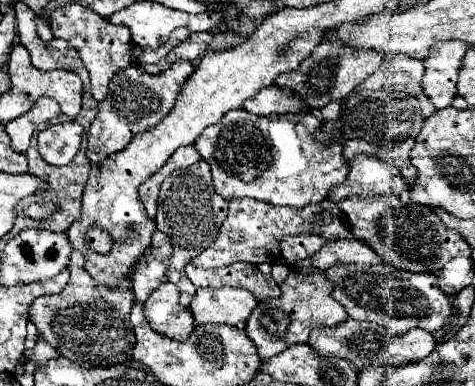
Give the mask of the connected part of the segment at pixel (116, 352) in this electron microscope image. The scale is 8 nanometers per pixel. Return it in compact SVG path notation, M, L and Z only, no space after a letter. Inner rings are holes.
M72 250L70 256L70 280L66 288L56 296L40 296L30 306L30 322L36 326L38 334L54 346L62 356L78 362L86 368L108 368L124 364L134 350L134 330L130 326L130 308L134 304L134 294L130 278L118 288L106 288L96 284L92 276L84 270L84 256Z

